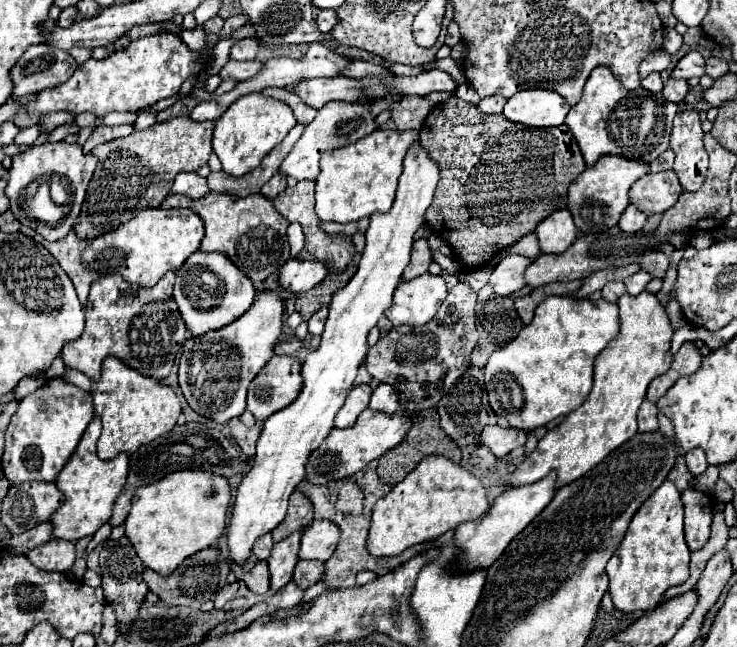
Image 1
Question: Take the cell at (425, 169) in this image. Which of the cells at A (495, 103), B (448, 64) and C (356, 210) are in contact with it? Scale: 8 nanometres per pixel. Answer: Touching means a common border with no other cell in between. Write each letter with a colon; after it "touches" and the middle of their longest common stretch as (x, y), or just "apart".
A: apart
B: apart
C: touches (397, 182)

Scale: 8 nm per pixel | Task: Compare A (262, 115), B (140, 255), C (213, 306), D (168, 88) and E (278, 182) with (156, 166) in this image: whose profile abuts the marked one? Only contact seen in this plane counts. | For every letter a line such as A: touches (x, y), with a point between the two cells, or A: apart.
A: touches (211, 137)
B: touches (122, 223)
C: apart
D: apart
E: apart

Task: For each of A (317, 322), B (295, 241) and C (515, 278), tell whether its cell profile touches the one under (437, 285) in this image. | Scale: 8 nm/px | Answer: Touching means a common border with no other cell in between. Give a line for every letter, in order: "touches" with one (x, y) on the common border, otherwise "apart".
A: apart
B: apart
C: apart

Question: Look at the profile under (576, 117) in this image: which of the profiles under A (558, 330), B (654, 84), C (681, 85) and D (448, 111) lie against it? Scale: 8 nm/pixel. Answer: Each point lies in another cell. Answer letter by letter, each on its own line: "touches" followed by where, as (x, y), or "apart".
A: apart
B: touches (649, 90)
C: touches (669, 100)
D: touches (576, 142)

